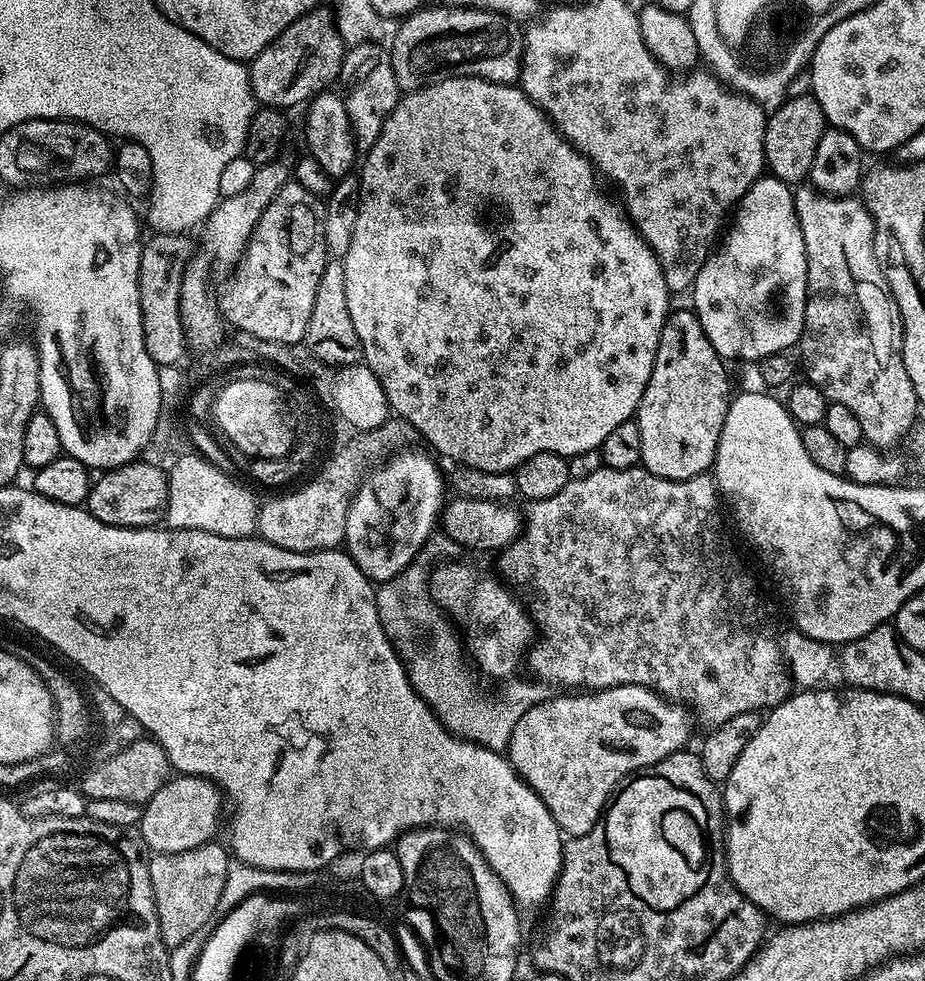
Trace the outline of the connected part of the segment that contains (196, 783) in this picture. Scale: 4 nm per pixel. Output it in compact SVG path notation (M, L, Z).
M173 775L143 805L138 835L153 853L181 852L209 843L220 824L221 789L205 776Z

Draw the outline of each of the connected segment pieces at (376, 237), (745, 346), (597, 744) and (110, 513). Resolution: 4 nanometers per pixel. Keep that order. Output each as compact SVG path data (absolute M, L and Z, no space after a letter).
M447 76L437 84L428 84L416 92L401 95L396 103L396 109L386 118L382 126L382 134L378 134L378 142L363 157L364 169L358 172L360 178L360 205L358 206L358 222L354 222L354 239L350 241L350 250L342 257L344 273L346 274L346 302L353 319L354 330L358 330L358 338L362 342L364 351L363 363L382 382L382 390L386 390L388 407L399 419L405 420L421 437L428 439L432 448L437 448L444 456L465 464L468 468L477 468L480 472L508 472L520 467L522 462L534 458L534 454L543 452L557 452L560 456L571 458L600 448L622 426L622 422L633 419L636 410L642 402L642 394L650 382L650 374L656 365L656 355L662 338L664 324L669 318L668 282L664 277L664 267L656 255L655 249L648 244L640 229L626 215L625 209L620 208L596 185L596 176L592 173L594 164L584 152L571 140L565 138L559 127L550 116L531 97L527 96L523 88L516 84L495 84L493 80L484 80L480 76Z
M761 175L736 205L727 232L723 237L724 245L722 240L702 270L698 270L698 278L690 289L691 307L702 322L706 336L722 358L733 356L737 362L759 362L765 356L774 356L788 350L784 348L795 349L799 345L800 335L804 333L808 300L808 256L802 226L796 213L793 189L783 184L777 176Z
M637 684L601 688L587 694L560 695L564 696L553 695L518 718L506 756L518 775L542 798L561 833L575 838L589 835L595 829L592 827L601 823L614 793L629 777L681 751L687 745L684 743L688 740L688 728L684 725L683 707Z
M143 460L107 469L93 481L85 501L92 517L107 525L125 528L153 527L162 518L168 505L168 478L164 470Z

